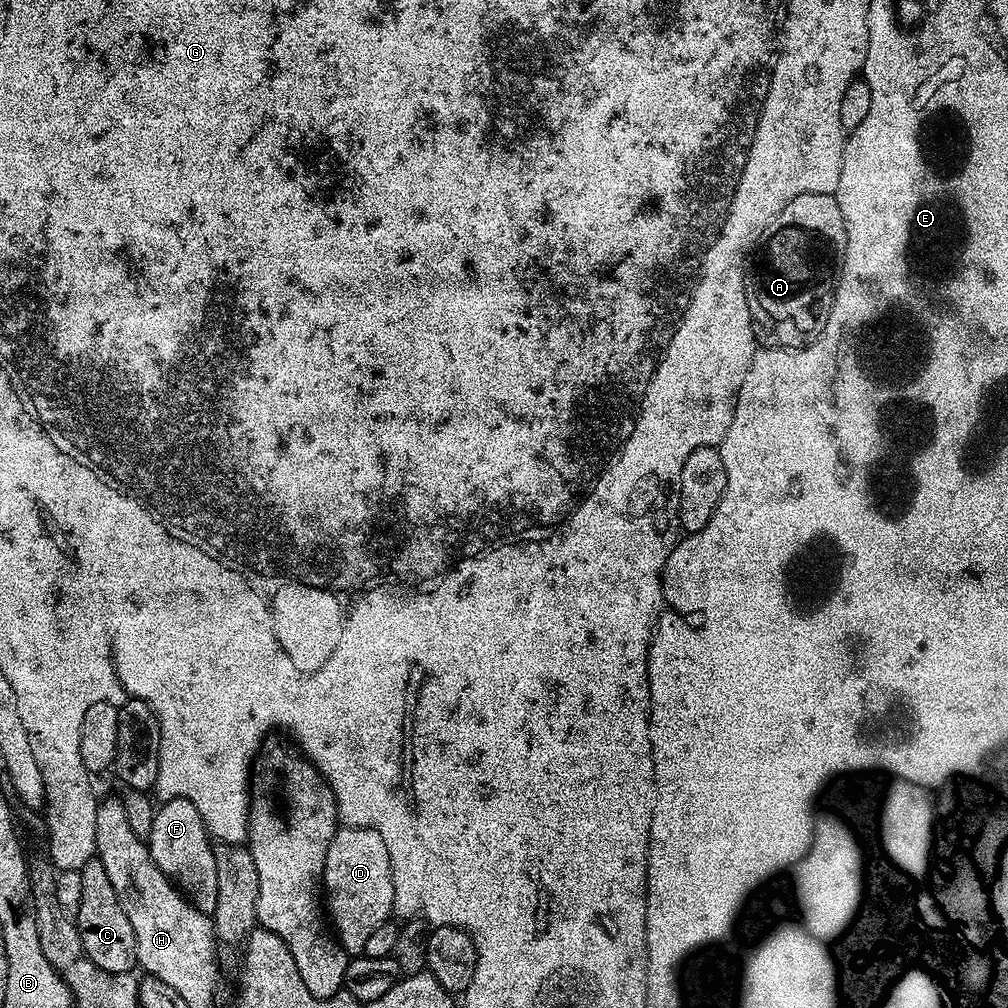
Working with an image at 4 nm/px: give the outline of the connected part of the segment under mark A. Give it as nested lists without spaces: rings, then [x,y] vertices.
[[[830,192],[798,194],[766,226],[744,269],[752,331],[760,348],[804,348],[818,339],[832,309],[847,245],[842,210]]]

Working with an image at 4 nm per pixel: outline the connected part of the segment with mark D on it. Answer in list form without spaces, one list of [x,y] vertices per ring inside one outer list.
[[[337,827],[330,850],[326,850],[322,896],[335,939],[347,953],[363,953],[370,933],[393,915],[394,882],[382,834],[369,828]]]

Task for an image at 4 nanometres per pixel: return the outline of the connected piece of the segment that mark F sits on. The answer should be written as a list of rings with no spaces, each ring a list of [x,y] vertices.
[[[186,798],[163,801],[156,809],[154,826],[150,826],[146,843],[158,870],[164,872],[197,910],[211,914],[214,906],[218,906],[218,870],[214,866],[213,841],[194,802]]]

